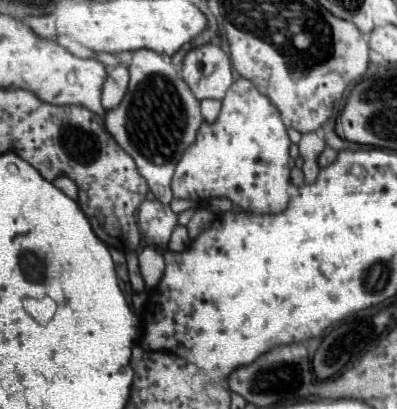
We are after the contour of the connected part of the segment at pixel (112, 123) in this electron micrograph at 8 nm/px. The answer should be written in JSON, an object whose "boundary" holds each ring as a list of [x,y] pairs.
{"boundary":[[[136,50],[130,64],[130,84],[120,106],[104,112],[106,130],[116,138],[136,162],[150,190],[162,204],[172,202],[170,180],[184,150],[196,142],[196,132],[204,122],[200,102],[188,84],[180,78],[180,70],[168,58],[154,50]]]}

